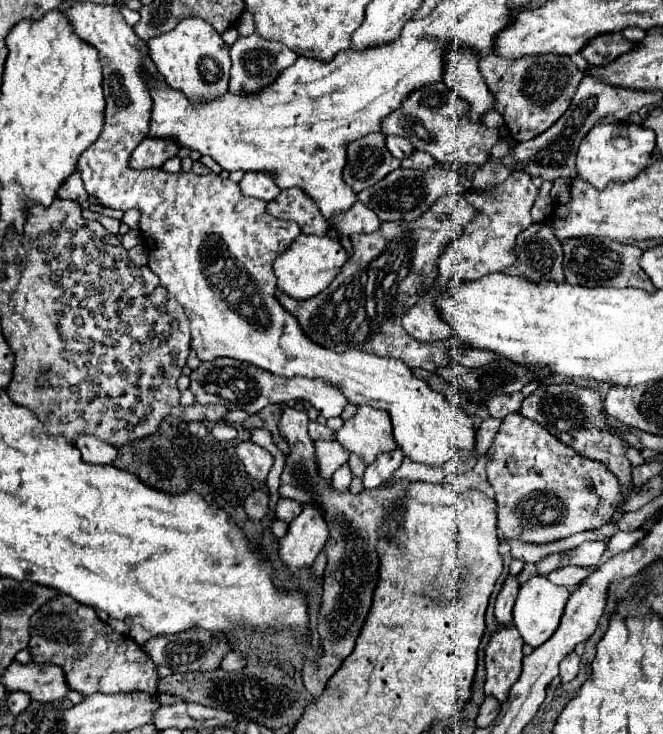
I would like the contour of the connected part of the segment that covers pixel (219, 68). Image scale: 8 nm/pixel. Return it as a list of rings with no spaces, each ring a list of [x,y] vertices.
[[[186,18],[174,30],[152,38],[148,42],[148,50],[166,84],[184,92],[192,102],[226,94],[230,78],[230,54],[226,42],[208,22],[200,18]]]

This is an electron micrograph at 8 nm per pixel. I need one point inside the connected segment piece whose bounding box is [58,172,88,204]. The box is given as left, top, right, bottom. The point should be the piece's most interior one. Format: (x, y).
(73, 189)

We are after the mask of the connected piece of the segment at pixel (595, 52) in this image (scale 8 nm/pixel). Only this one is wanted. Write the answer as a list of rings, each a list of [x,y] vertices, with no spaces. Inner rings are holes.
[[[620,32],[618,34],[600,34],[588,42],[588,46],[582,48],[582,56],[592,66],[606,66],[614,62],[620,54],[626,54],[636,44],[626,40]]]

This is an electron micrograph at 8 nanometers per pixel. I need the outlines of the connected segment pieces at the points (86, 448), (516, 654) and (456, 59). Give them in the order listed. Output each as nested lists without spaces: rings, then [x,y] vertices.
[[[80,434],[75,445],[82,452],[82,460],[88,464],[108,466],[114,464],[114,460],[118,458],[118,450],[114,446],[106,446],[92,435]]]
[[[502,628],[498,630],[486,646],[486,684],[484,694],[506,702],[512,684],[520,678],[522,670],[522,646],[518,630]]]
[[[452,48],[446,56],[446,72],[444,82],[448,88],[458,92],[466,102],[472,104],[470,120],[480,124],[480,116],[492,110],[490,90],[486,90],[486,82],[482,82],[482,74],[478,70],[480,56],[472,50]]]

